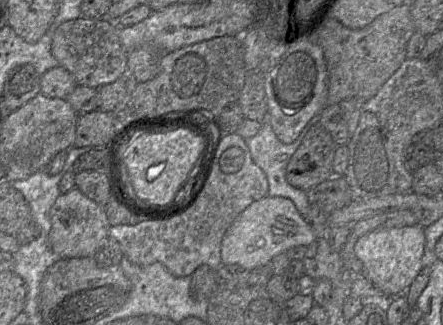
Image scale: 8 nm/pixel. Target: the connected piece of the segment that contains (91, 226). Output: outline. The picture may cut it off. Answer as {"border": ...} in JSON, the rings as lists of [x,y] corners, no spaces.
{"border":[[[76,187],[58,196],[50,211],[50,220],[50,248],[61,259],[93,257],[109,237],[110,224],[105,212],[105,206],[98,205]]]}

